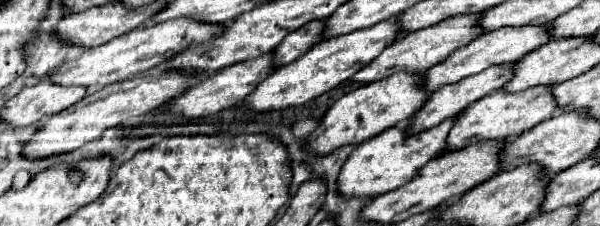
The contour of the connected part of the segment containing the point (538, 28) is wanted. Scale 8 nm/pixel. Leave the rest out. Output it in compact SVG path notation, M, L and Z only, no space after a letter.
M521 25L521 27L503 27L503 29L495 29L489 33L483 33L481 37L477 37L475 41L471 41L469 45L465 45L463 49L451 53L441 65L435 65L433 69L427 71L427 91L435 91L441 85L449 85L455 83L467 75L479 73L483 69L487 69L489 65L495 63L511 63L517 61L521 57L525 57L527 53L539 49L541 45L549 43L553 39L551 35L551 27L549 25Z

